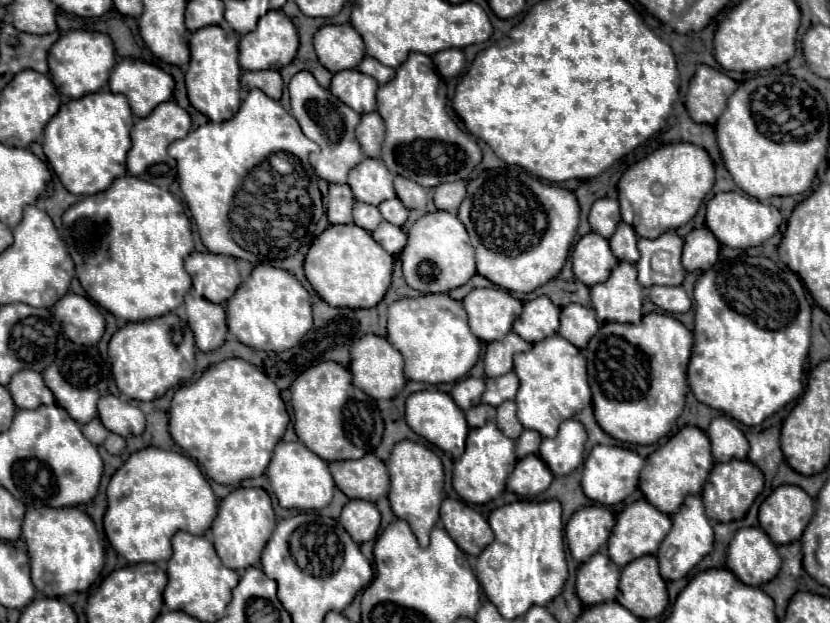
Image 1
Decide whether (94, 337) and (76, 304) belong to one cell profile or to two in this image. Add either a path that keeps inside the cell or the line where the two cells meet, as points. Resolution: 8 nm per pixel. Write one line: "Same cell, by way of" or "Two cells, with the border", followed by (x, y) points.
Same cell, by way of (93, 327)

